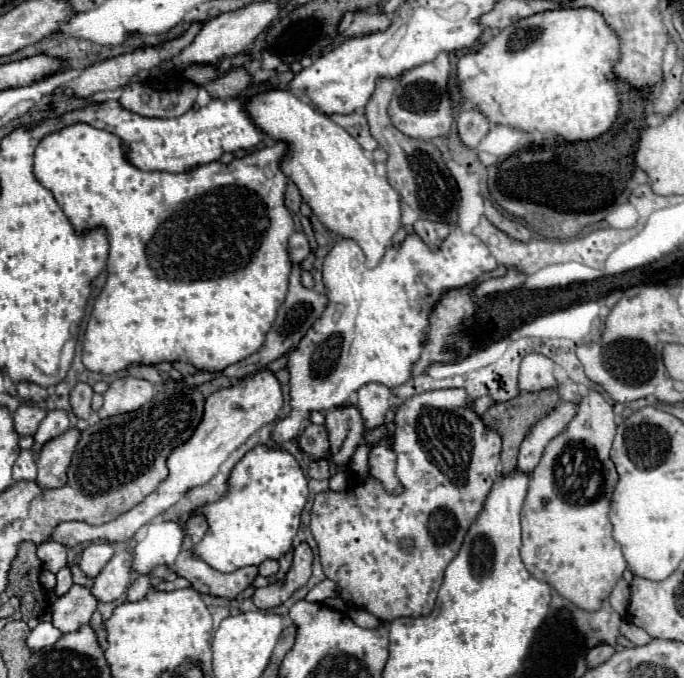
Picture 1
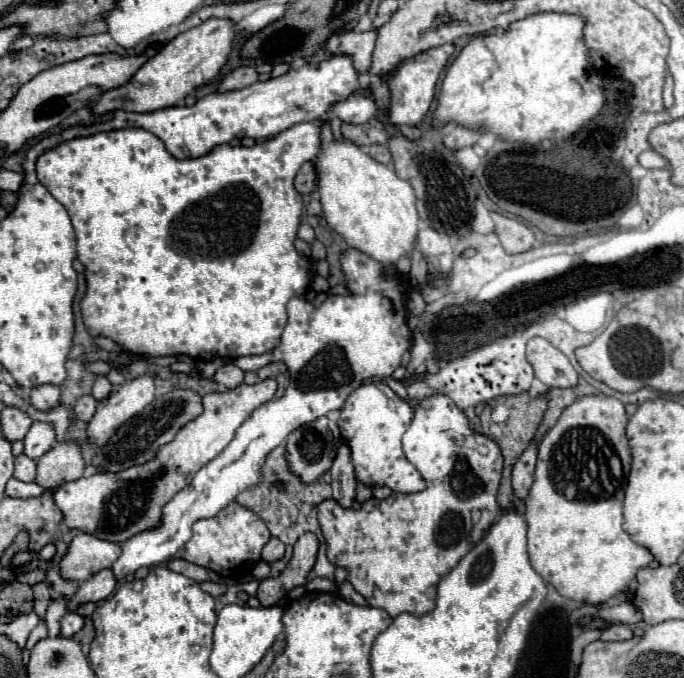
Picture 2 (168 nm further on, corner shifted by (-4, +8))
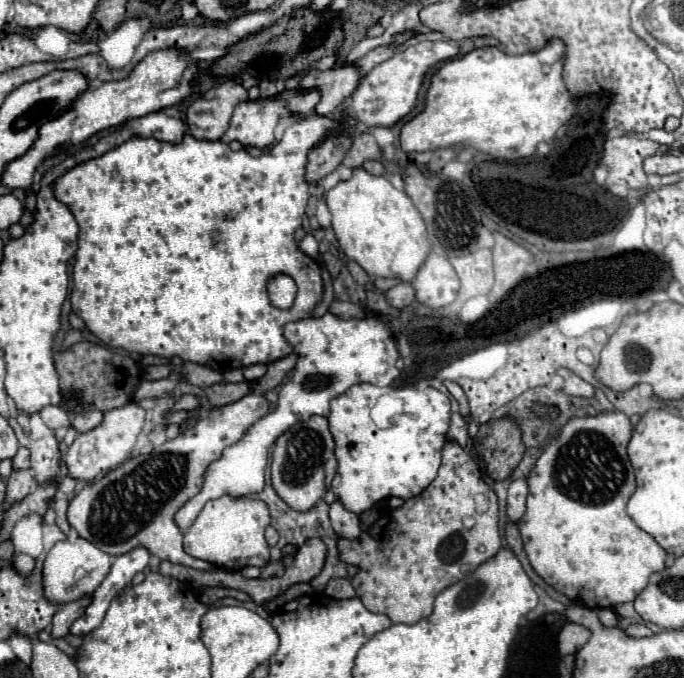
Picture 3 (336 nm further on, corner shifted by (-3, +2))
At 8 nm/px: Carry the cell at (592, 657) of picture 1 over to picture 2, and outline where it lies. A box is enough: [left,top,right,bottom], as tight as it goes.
[600,624,632,642]

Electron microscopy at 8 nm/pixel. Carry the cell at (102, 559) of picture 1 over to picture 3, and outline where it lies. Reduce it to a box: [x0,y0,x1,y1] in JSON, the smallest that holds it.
[43,538,111,604]

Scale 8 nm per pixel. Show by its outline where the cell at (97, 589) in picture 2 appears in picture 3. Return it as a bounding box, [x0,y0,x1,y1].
[51,596,91,638]

